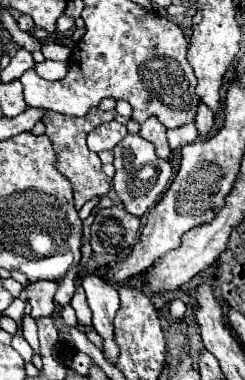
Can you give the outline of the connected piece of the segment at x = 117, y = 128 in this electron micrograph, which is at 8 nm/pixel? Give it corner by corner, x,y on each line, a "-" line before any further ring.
112,121
112,123
104,123
96,129
90,131
88,135
88,147
96,153
104,151
104,149
114,149
114,145
118,145
118,141
122,141
122,137
126,137
126,127

